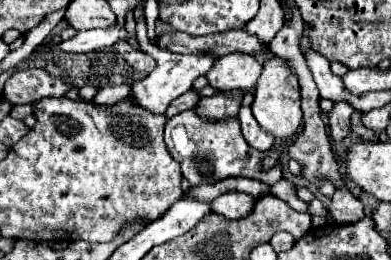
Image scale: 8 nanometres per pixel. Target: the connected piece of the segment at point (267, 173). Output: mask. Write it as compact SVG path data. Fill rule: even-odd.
M187 109L187 111L181 111L179 115L171 117L165 125L165 141L169 145L169 151L173 153L173 159L181 163L181 171L183 171L183 177L189 181L191 187L197 187L197 185L205 185L205 183L217 183L221 179L227 179L227 177L249 177L249 179L261 179L269 185L277 183L281 177L283 177L283 169L281 169L281 163L277 163L275 167L271 169L263 169L263 159L265 159L265 151L257 151L253 149L241 135L241 127L239 127L239 119L205 119L201 117L195 109ZM181 123L187 131L187 137L191 139L191 151L189 153L179 153L173 145L173 139L171 139L171 131L173 127Z

